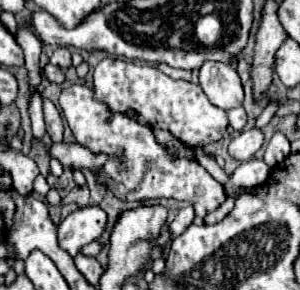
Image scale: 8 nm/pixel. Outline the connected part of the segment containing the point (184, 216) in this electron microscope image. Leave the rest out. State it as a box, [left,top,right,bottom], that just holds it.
[171,206,195,236]

